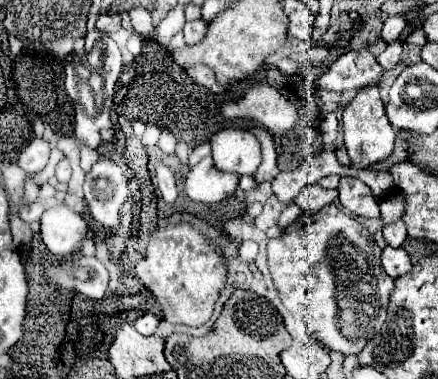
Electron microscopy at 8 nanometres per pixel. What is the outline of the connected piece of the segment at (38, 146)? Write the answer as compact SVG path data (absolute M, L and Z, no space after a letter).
M34 138L26 150L20 154L18 158L18 166L28 174L36 174L40 170L44 170L44 166L48 164L48 156L50 156L50 144L46 140Z

